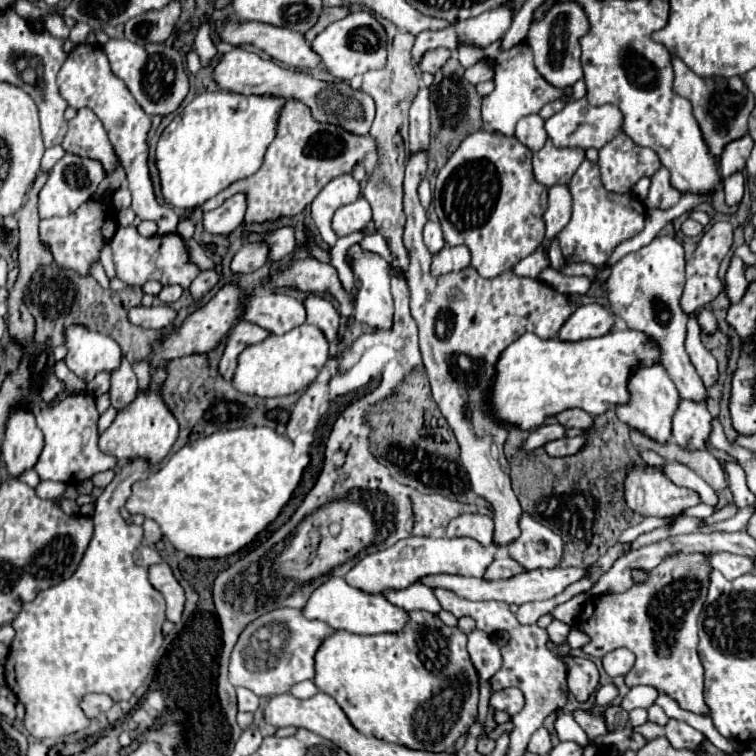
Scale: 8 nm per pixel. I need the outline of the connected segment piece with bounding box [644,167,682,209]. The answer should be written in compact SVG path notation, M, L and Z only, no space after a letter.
M662 167L654 177L652 177L652 187L648 193L648 199L644 201L644 205L648 209L670 209L680 201L678 189L674 189L670 185L670 175L668 169Z

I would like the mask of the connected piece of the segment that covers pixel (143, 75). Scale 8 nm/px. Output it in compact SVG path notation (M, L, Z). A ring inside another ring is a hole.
M108 39L102 45L102 51L106 53L110 61L110 69L116 77L124 79L128 89L132 91L134 99L142 105L142 109L148 115L168 115L176 111L176 107L182 103L182 99L188 93L188 75L184 69L182 55L164 43L146 43L138 45L126 39Z

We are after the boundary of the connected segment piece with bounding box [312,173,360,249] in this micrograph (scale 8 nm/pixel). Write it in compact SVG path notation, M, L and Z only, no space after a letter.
M348 173L328 181L324 185L324 189L316 195L316 199L312 203L312 219L318 227L324 243L328 243L330 249L336 245L338 235L332 231L332 227L328 227L328 209L338 209L342 205L352 203L352 199L358 199L358 197L360 197L360 185Z

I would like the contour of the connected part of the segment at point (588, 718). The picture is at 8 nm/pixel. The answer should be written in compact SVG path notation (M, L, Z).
M576 711L574 719L580 723L580 727L590 735L590 737L598 737L598 735L606 735L606 723L602 719L602 715L592 715L588 711Z

